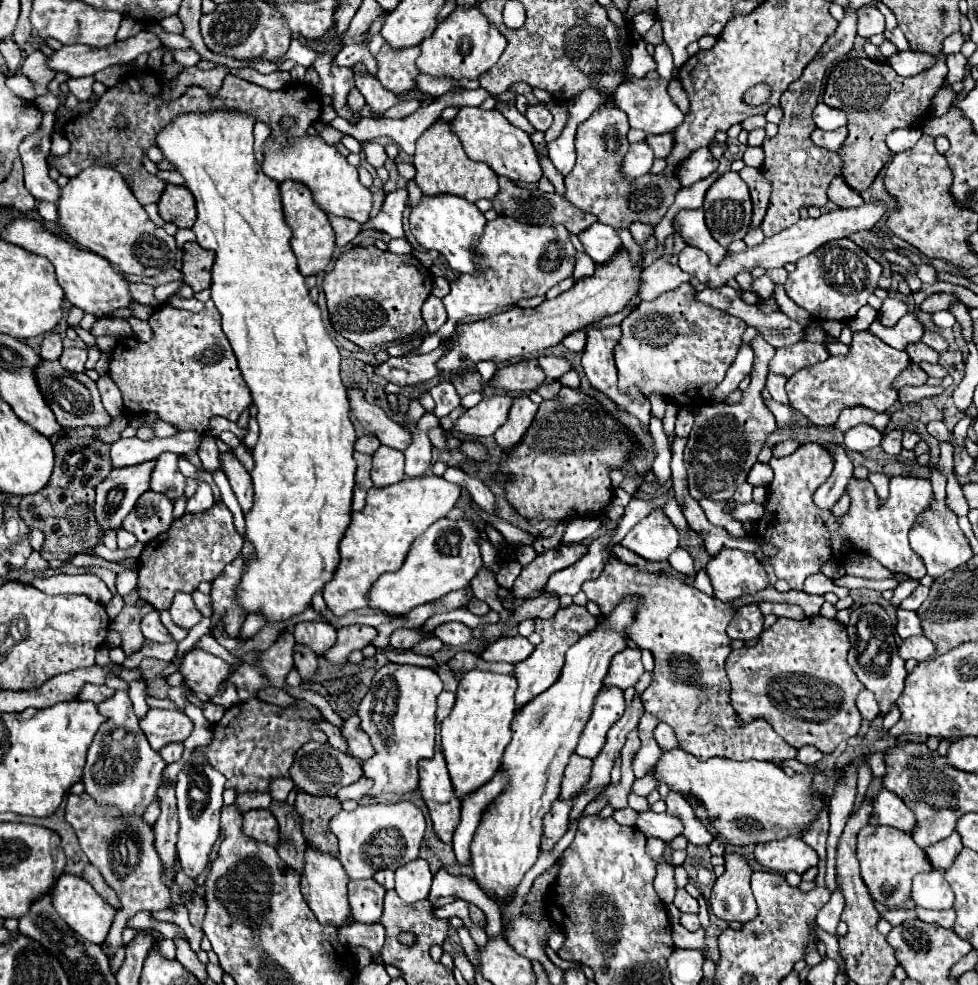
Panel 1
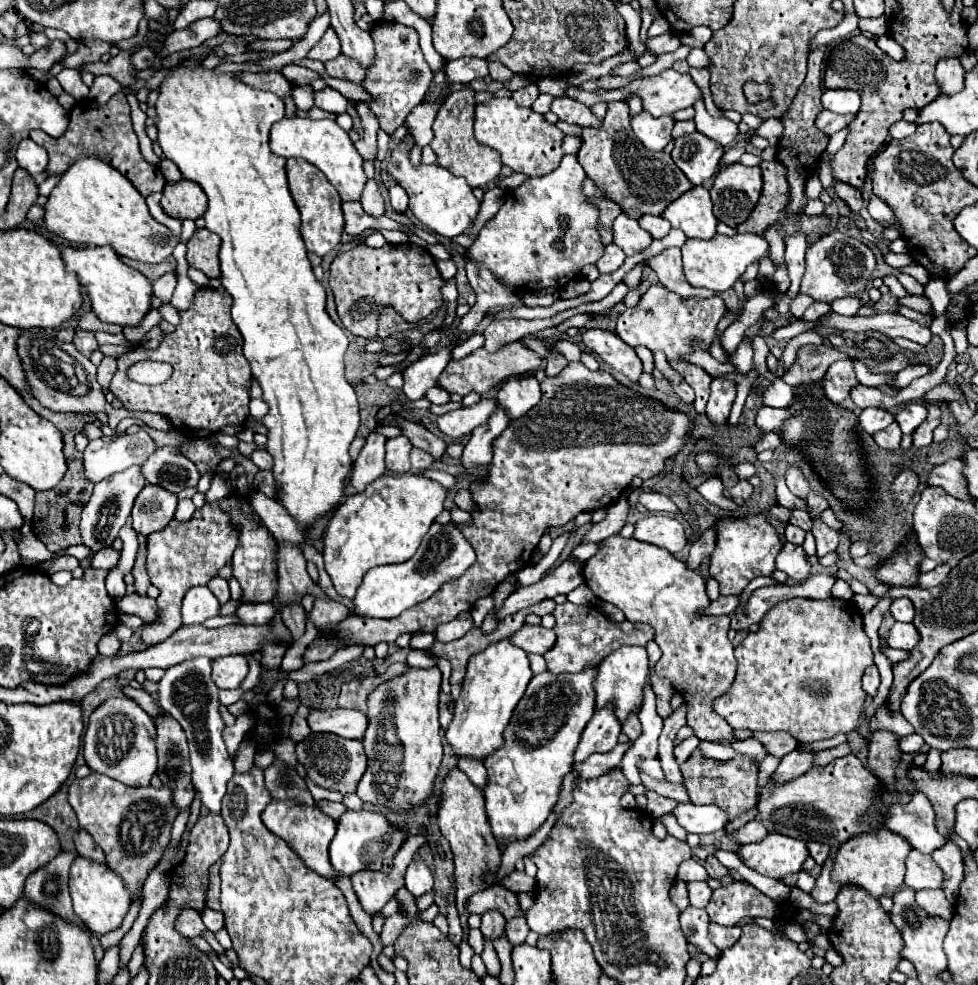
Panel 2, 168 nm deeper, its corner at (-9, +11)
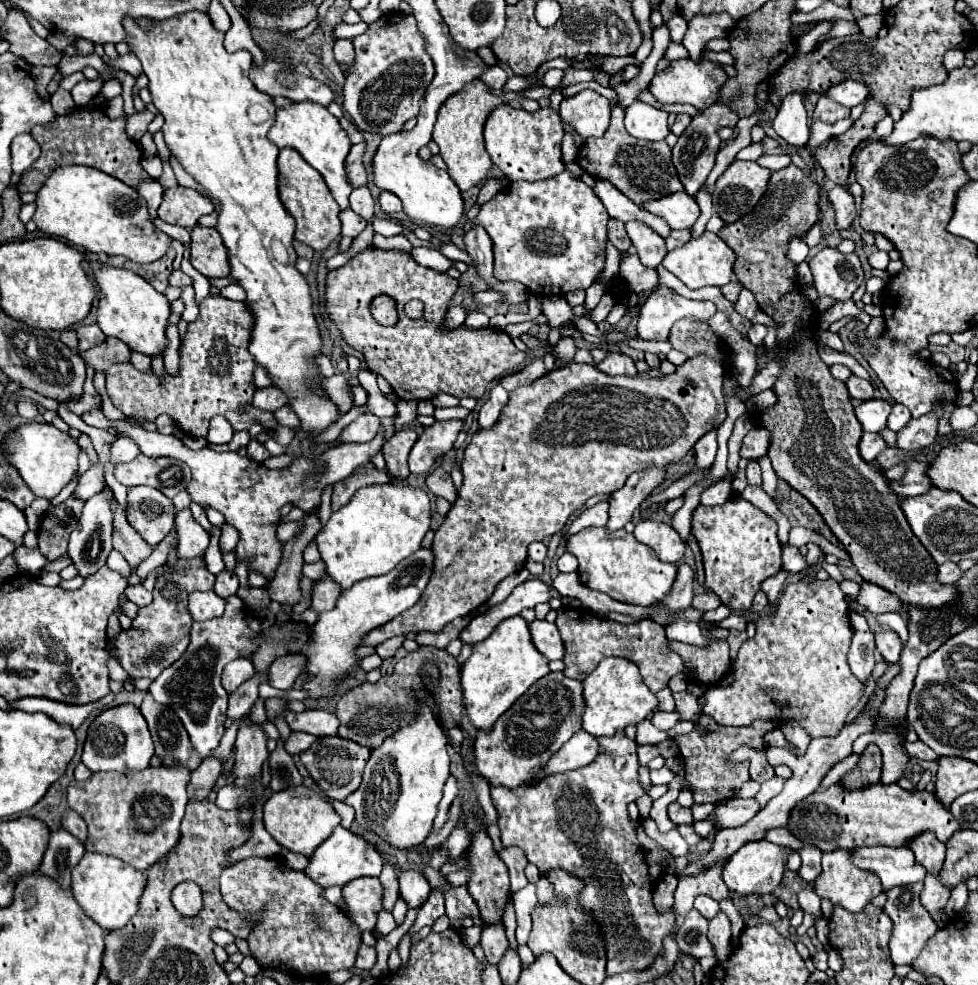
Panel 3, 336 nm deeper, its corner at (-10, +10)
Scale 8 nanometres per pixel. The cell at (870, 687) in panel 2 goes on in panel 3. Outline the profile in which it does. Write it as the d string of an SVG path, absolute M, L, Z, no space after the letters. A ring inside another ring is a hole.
M854 632L848 662L852 674L866 684L874 670L874 632Z

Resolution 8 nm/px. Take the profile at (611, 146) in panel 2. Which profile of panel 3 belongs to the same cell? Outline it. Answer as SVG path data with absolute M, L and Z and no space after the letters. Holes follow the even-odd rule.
M612 108L610 128L602 138L586 140L576 158L578 166L594 178L612 182L624 196L628 196L634 204L654 200L660 196L668 196L684 190L678 178L678 172L670 158L670 148L666 142L646 142L630 136L624 128L624 108Z

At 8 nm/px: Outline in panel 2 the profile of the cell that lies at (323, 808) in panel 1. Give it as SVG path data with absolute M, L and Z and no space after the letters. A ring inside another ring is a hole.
M323 801L323 803L319 803L319 807L321 807L321 811L327 813L331 819L337 819L337 817L341 817L341 815L345 813L345 805L343 805L343 803L329 803L329 801Z

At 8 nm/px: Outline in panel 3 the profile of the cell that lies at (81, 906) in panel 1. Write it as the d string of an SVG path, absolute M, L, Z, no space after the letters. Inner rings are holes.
M86 852L72 872L72 894L76 902L82 906L86 916L96 920L96 924L106 932L126 926L126 922L136 914L144 884L146 884L144 872L138 872L132 866L122 864L122 860L118 858L94 852Z

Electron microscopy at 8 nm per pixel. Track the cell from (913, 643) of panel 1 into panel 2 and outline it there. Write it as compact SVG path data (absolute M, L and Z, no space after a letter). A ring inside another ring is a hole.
M895 623L885 639L887 647L911 651L917 645L917 629L911 623Z

